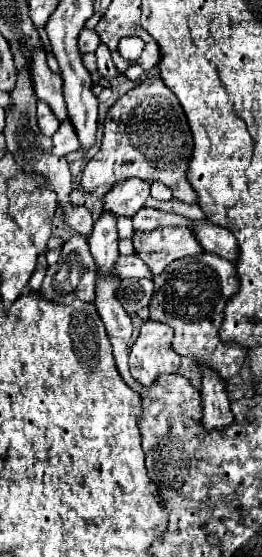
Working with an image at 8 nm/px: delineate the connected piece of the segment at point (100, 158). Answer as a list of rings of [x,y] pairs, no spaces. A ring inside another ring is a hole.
[[[147,78],[109,108],[101,150],[91,162],[87,162],[81,186],[91,196],[105,196],[117,182],[141,178],[149,184],[161,182],[169,186],[173,200],[195,204],[197,192],[189,188],[187,180],[191,152],[193,136],[179,100],[167,86],[163,86],[161,78]]]

